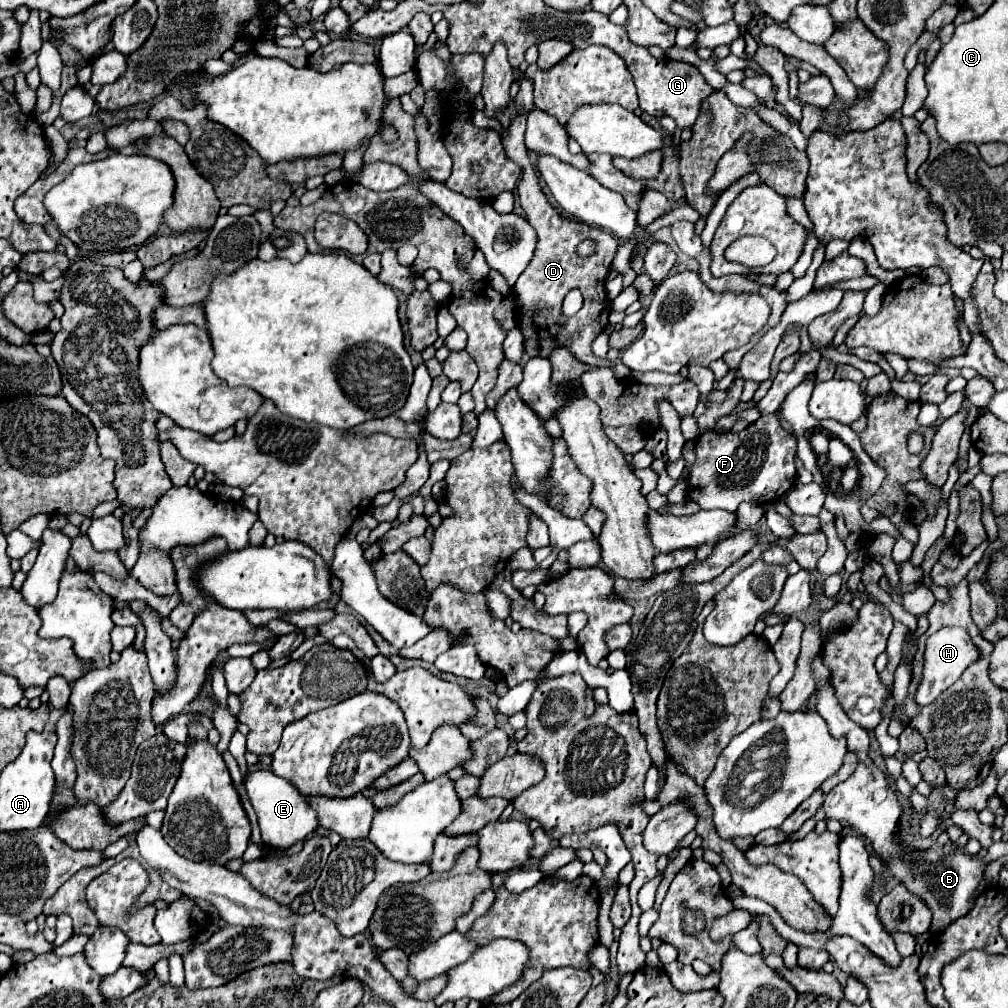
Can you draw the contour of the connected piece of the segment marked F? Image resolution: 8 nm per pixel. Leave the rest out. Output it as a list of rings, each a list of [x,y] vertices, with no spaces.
[[[776,414],[760,416],[746,430],[734,432],[702,432],[696,440],[696,460],[690,468],[688,498],[702,510],[724,508],[736,512],[740,502],[768,504],[782,498],[794,486],[796,438],[788,434]]]

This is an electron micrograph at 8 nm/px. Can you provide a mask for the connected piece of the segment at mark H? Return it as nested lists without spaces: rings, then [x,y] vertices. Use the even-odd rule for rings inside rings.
[[[942,628],[936,634],[932,634],[926,642],[926,652],[924,652],[924,674],[922,674],[922,682],[914,694],[914,700],[920,706],[930,704],[932,700],[936,700],[936,696],[940,692],[944,692],[944,688],[952,686],[964,668],[968,668],[968,664],[972,664],[972,660],[978,656],[976,646],[972,644],[968,632],[964,632],[962,628]]]

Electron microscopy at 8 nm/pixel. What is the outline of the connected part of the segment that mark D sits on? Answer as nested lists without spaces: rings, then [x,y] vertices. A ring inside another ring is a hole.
[[[514,116],[508,128],[508,136],[502,140],[506,156],[524,168],[522,180],[518,184],[518,198],[526,212],[526,220],[536,228],[538,234],[536,256],[532,258],[532,264],[522,272],[512,292],[518,328],[524,334],[524,348],[530,358],[548,358],[552,350],[566,346],[576,356],[576,360],[584,364],[611,367],[612,363],[607,358],[599,359],[592,354],[592,342],[608,326],[612,302],[608,300],[604,282],[618,248],[618,238],[610,236],[610,232],[602,228],[588,226],[584,222],[574,222],[558,214],[558,210],[548,202],[546,194],[542,192],[542,186],[538,184],[538,176],[534,172],[534,166],[528,158],[528,148],[524,144],[524,132],[526,132],[526,116]],[[582,240],[596,242],[594,254],[586,258],[580,258],[576,254],[576,246]],[[572,288],[578,288],[582,292],[584,306],[574,316],[566,318],[562,314],[562,300]]]

